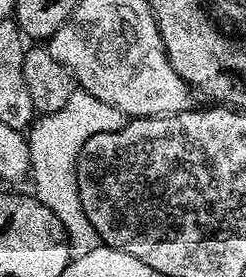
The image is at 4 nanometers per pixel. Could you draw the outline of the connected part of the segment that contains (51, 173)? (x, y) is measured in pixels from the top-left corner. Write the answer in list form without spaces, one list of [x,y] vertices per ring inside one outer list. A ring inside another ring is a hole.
[[[74,92],[71,100],[59,108],[59,112],[42,114],[27,131],[29,151],[31,152],[31,183],[37,189],[36,201],[42,202],[47,209],[63,224],[65,235],[69,238],[69,253],[73,258],[87,256],[102,245],[101,237],[95,232],[95,224],[87,220],[83,212],[83,200],[79,200],[77,187],[77,157],[92,134],[111,132],[123,128],[127,116],[111,104],[103,104],[95,96],[84,92]]]

